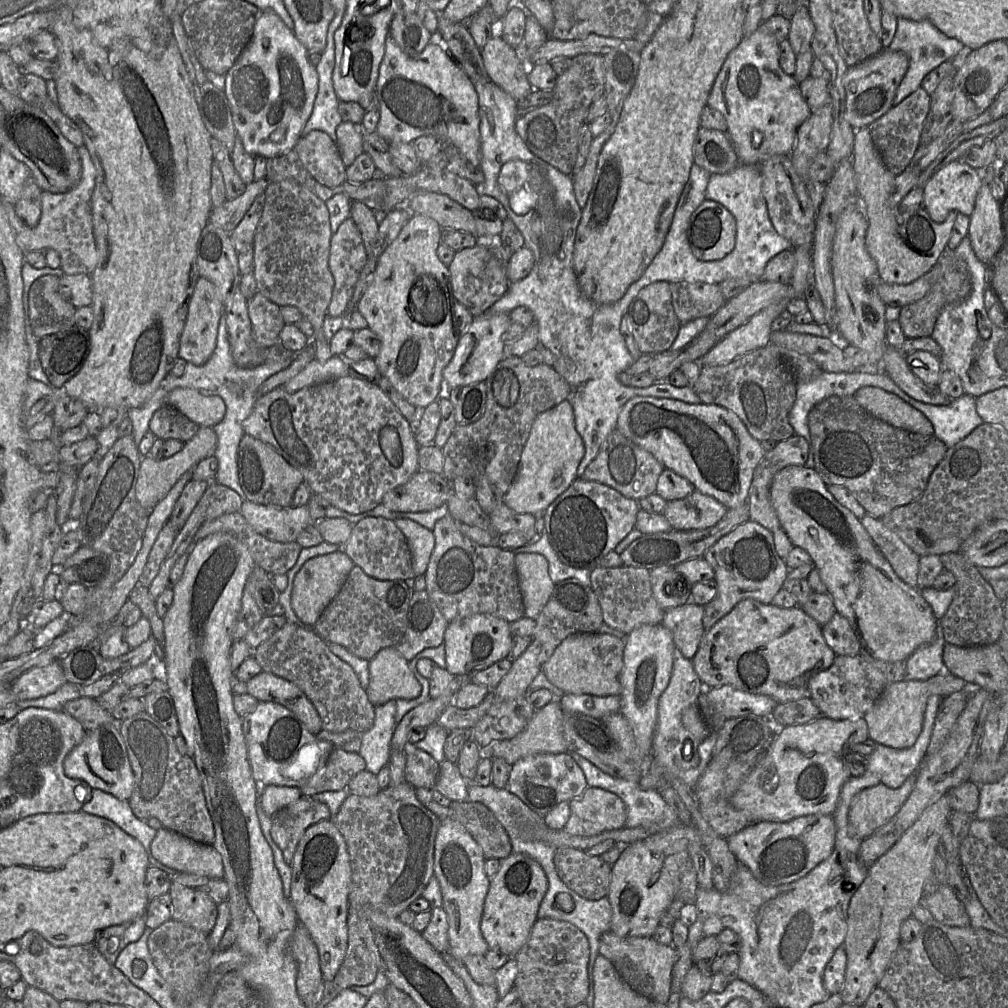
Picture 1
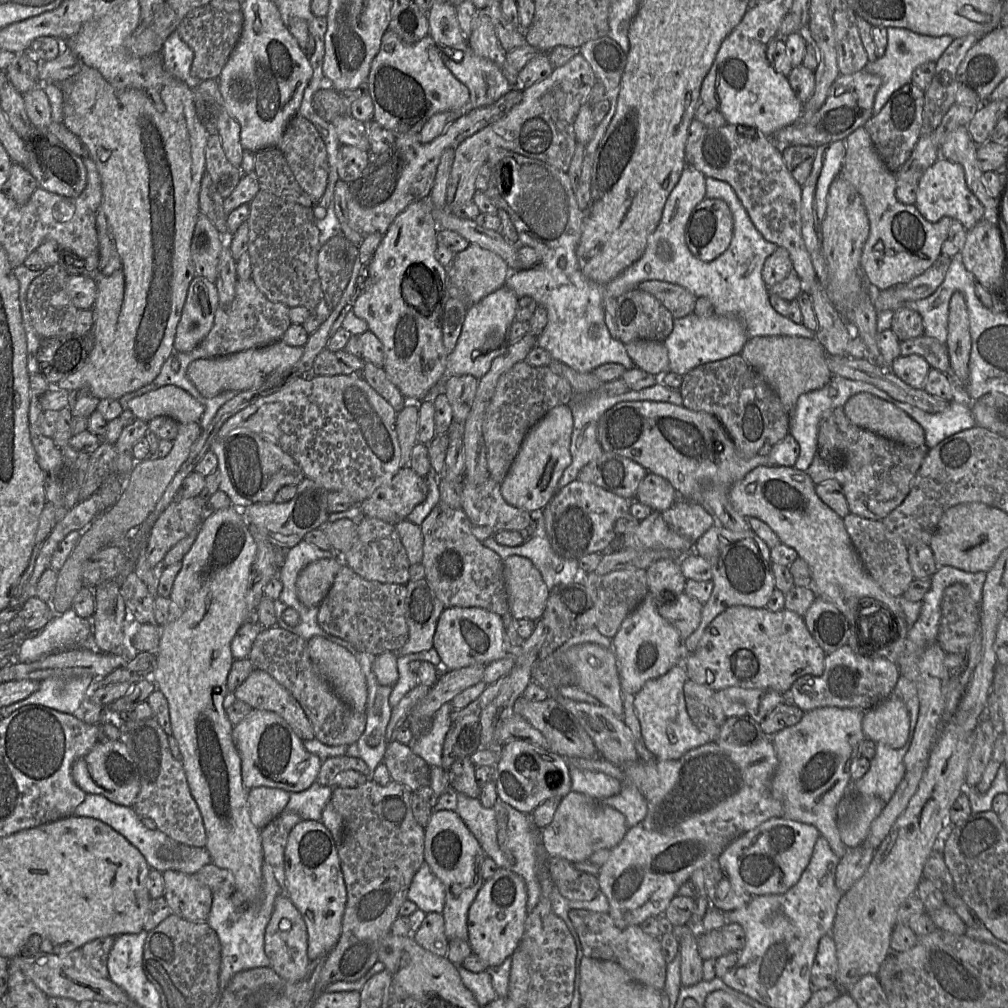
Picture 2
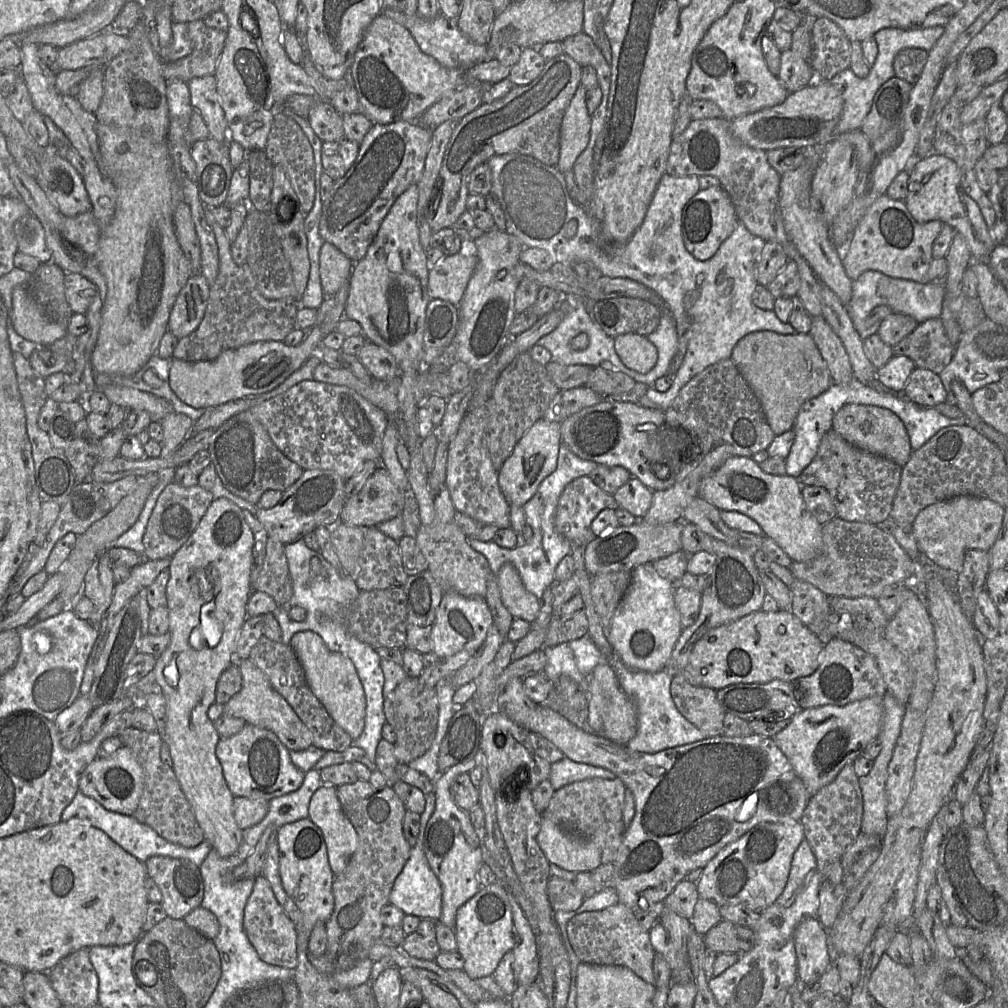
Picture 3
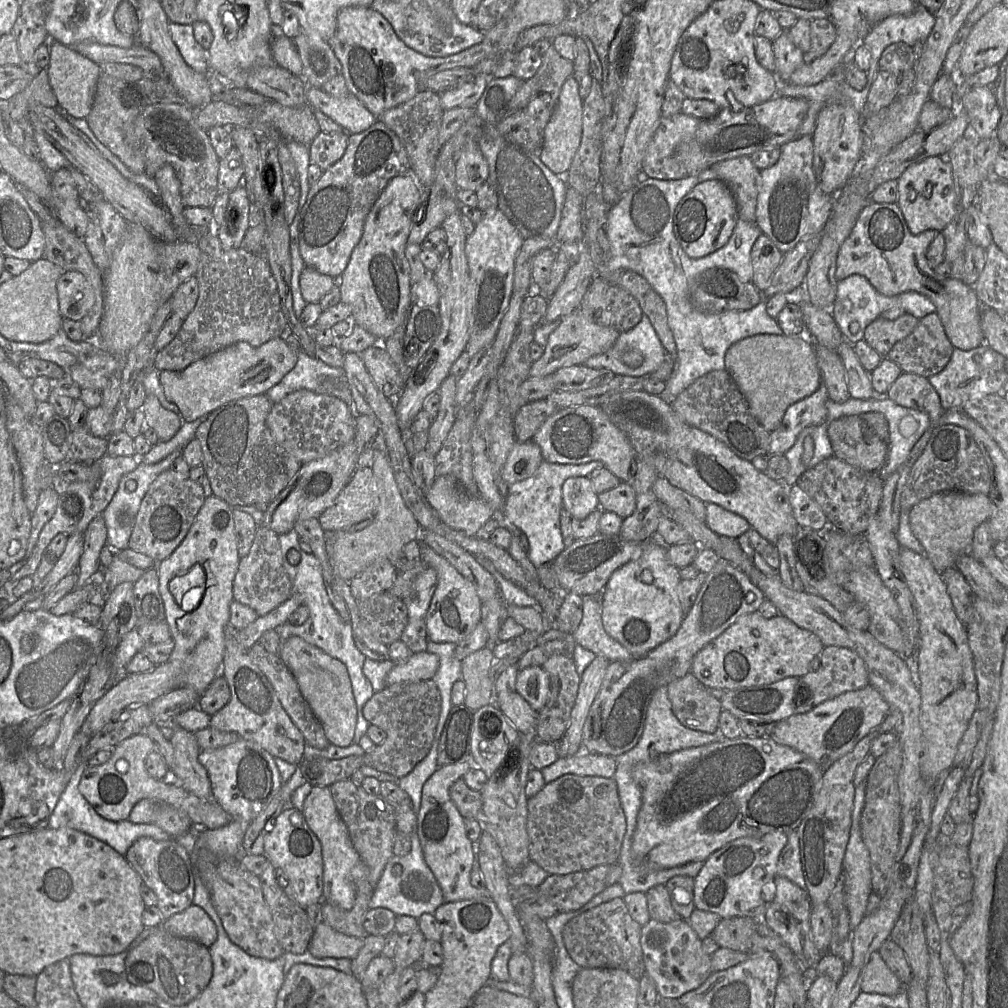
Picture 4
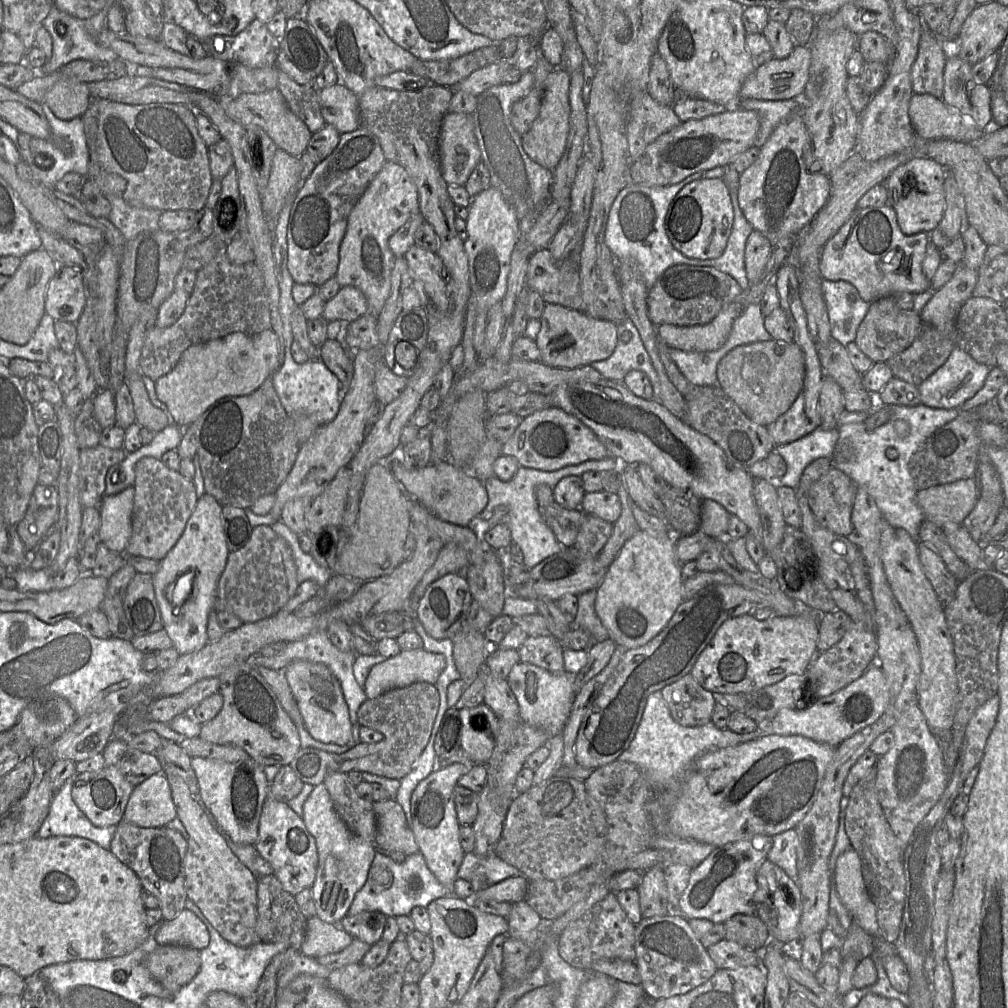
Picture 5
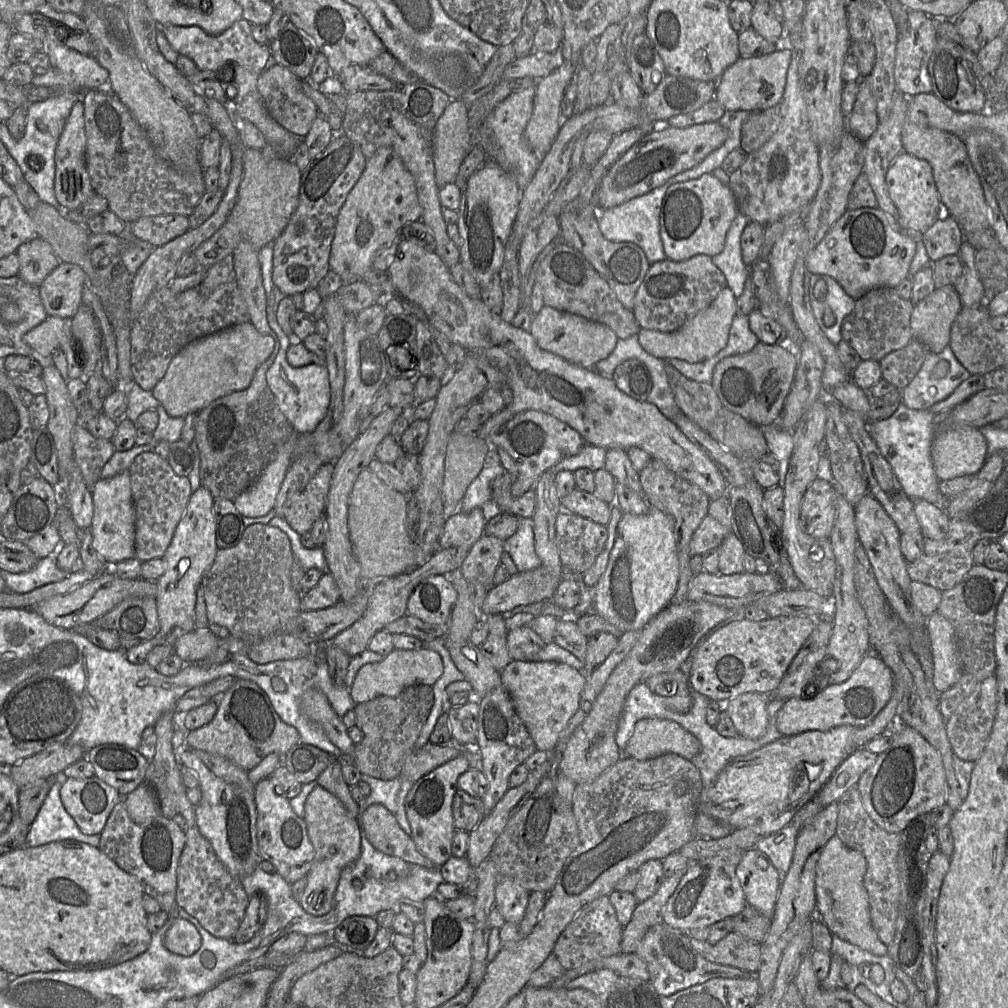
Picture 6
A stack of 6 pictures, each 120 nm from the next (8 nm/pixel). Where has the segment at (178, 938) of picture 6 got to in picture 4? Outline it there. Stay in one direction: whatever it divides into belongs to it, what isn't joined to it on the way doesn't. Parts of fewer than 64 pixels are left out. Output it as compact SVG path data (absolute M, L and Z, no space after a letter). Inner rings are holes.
M195 905L164 920L162 928L173 936L193 939L207 948L215 943L218 935L212 919Z

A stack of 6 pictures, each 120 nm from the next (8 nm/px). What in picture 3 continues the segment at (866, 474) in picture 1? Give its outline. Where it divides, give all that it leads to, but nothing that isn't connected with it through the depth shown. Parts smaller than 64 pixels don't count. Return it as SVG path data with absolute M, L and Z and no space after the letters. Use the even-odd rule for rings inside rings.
M830 429L822 437L816 456L802 471L798 480L802 486L826 488L836 507L838 518L878 525L891 512L901 473L902 466L848 443Z

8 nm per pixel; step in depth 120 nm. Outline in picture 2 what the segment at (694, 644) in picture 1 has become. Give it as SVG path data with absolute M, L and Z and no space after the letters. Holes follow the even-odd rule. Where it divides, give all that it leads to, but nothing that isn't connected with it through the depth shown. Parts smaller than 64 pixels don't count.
M685 591L660 604L659 613L679 632L682 642L698 627L703 604Z

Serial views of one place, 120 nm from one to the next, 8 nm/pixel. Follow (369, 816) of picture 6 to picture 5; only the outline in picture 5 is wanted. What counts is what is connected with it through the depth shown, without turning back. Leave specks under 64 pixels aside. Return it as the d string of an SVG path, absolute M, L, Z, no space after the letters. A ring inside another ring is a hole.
M395 800L373 801L376 816L375 846L383 852L399 851L406 856L419 852L404 810Z

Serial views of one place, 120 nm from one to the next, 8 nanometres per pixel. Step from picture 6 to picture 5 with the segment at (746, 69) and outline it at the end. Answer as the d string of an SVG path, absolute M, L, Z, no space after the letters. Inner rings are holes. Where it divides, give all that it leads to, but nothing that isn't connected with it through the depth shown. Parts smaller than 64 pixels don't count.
M795 46L787 58L773 58L757 66L743 82L740 98L787 100L804 96L810 64L810 48Z

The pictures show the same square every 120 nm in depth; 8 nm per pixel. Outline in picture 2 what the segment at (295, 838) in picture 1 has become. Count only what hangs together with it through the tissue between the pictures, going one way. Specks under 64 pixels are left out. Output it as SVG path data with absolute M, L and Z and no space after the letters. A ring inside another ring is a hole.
M282 811L260 833L264 863L269 864L283 893L286 895L284 853L292 828L303 819L294 812Z

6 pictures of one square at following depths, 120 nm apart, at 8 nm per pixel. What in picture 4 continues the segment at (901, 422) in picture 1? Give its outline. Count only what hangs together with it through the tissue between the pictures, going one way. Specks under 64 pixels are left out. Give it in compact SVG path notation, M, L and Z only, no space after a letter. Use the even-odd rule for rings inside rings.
M865 412L841 416L828 427L833 456L867 471L878 471L885 463L889 449L889 425L880 412Z

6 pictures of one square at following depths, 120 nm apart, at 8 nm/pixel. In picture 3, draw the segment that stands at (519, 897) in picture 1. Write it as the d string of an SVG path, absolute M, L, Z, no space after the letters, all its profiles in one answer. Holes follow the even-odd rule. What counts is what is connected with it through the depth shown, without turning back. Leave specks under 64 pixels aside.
M498 881L482 887L456 913L454 933L457 952L464 960L463 971L472 980L491 976L502 957L513 950L516 942L512 908L507 889Z

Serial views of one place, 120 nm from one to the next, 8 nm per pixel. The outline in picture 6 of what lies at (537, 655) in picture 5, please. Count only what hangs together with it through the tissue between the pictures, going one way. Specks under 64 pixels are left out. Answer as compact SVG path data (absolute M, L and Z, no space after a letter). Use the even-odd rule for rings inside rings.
M530 626L507 632L507 648L513 660L535 661L545 645L546 642Z

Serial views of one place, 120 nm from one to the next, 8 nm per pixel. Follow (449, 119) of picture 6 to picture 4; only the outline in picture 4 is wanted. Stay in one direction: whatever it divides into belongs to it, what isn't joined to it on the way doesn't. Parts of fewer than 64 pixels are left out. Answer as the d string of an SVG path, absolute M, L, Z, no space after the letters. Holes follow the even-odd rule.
M467 140L455 165L455 182L459 189L475 192L489 177L489 168L477 143Z

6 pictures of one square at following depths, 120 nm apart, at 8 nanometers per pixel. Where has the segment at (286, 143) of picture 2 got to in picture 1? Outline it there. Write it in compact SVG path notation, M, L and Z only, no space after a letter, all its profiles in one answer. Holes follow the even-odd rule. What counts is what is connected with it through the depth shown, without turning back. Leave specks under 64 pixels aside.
M313 130L294 147L303 167L320 184L335 187L347 181L338 145L324 131Z

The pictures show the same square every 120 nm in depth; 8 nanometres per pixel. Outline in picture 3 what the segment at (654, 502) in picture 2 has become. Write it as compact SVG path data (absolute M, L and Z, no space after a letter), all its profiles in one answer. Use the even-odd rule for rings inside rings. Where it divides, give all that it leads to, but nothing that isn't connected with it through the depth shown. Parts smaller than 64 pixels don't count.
M630 478L613 497L618 507L629 511L637 518L642 518L651 506L653 491L638 478Z

